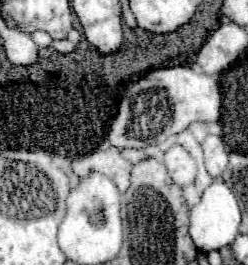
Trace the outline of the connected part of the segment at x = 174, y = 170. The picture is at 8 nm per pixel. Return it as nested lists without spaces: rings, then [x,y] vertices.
[[[175,145],[171,147],[165,157],[163,157],[163,163],[167,165],[167,171],[169,175],[173,177],[173,181],[181,187],[189,185],[195,181],[195,173],[197,173],[197,167],[195,167],[195,161],[193,157],[181,147],[181,145]]]

